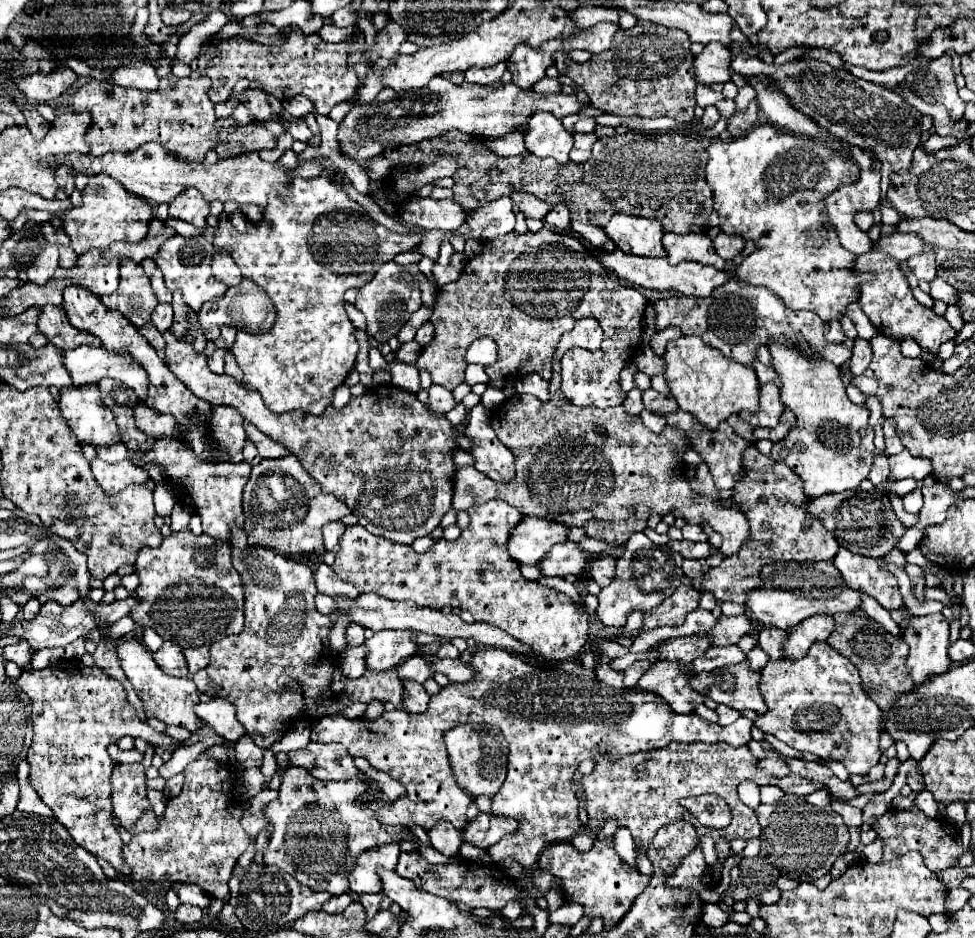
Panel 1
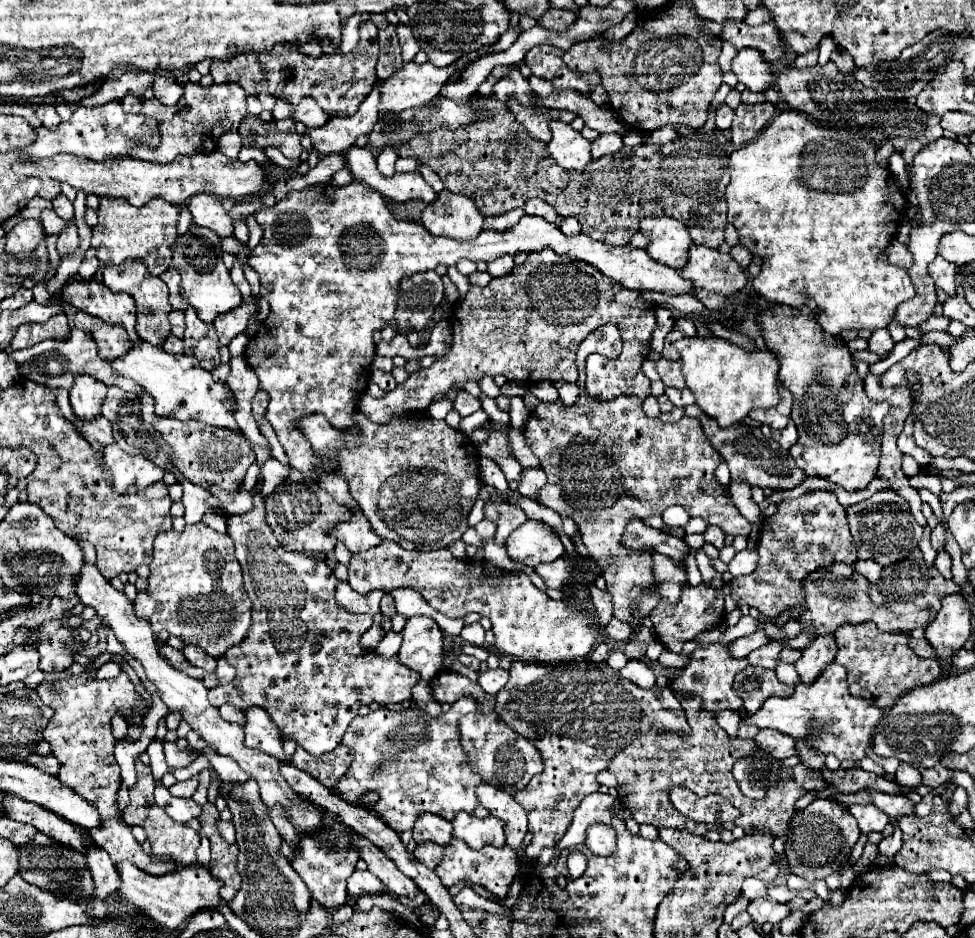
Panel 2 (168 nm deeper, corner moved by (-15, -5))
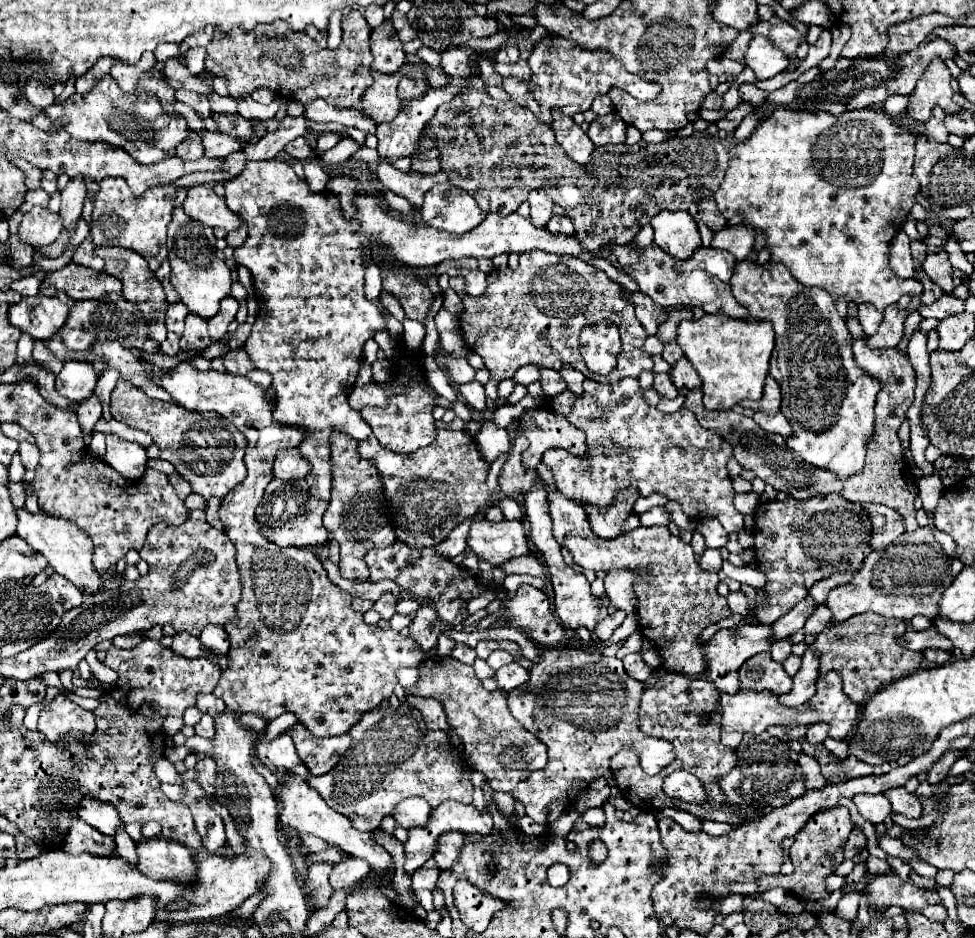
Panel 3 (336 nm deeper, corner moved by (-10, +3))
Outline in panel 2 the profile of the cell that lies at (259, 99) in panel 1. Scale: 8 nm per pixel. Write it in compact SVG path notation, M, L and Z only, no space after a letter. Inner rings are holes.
M302 98L302 102L298 106L294 106L294 116L296 122L306 124L308 128L318 128L322 124L328 122L330 114L326 114L312 98Z

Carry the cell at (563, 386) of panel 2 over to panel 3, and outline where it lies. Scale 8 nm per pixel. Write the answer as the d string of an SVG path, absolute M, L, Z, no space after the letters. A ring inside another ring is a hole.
M561 370L561 376L567 382L569 390L573 390L575 394L583 394L583 380L585 380L585 376L581 372L577 372L577 370Z

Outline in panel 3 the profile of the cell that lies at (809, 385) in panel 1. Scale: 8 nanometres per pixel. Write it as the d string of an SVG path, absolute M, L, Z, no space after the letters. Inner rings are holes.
M737 260L731 276L731 292L749 310L751 318L769 320L773 324L775 350L771 356L769 374L775 380L781 380L781 414L793 428L791 436L787 438L787 448L795 450L811 466L831 470L843 478L861 472L867 454L867 440L873 434L873 408L881 384L867 372L861 372L861 368L855 364L851 352L853 338L845 326L845 320L837 314L835 300L823 288L807 288L799 284L789 274L785 264L779 262L757 264L751 260Z

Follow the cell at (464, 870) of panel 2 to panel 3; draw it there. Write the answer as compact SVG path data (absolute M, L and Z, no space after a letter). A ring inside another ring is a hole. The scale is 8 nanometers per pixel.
M447 832L439 838L439 850L433 854L433 860L441 870L450 868L451 864L459 858L463 844L463 834L461 832Z

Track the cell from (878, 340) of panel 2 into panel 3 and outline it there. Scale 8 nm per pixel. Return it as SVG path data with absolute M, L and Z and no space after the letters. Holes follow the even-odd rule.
M861 304L859 306L859 314L857 314L863 330L867 336L873 336L879 328L879 324L883 322L883 314L881 312L875 312L873 304Z

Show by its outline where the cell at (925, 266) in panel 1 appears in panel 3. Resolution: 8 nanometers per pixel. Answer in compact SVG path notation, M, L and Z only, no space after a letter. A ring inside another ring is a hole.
M931 252L927 254L925 262L923 262L923 270L927 272L927 276L931 278L931 282L935 282L945 294L951 294L955 284L951 280L951 264L947 260L947 252Z

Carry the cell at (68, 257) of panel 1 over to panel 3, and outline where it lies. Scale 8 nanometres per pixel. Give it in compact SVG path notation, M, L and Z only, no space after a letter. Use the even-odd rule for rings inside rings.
M87 236L73 252L73 262L79 264L79 266L87 266L87 268L93 268L93 270L103 270L103 260L99 256L95 256L95 246L91 242L91 238Z

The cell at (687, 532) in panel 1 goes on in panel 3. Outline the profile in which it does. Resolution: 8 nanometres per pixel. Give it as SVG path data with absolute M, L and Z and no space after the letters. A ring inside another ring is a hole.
M703 518L697 524L697 532L703 534L709 548L723 548L727 544L727 532L715 518Z

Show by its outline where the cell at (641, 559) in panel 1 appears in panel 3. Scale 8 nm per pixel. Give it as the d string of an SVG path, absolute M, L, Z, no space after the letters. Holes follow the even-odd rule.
M617 610L615 614L609 614L605 620L601 620L601 622L597 624L597 628L593 628L593 634L595 634L599 640L607 640L621 622L623 622L623 616L619 616L619 610Z

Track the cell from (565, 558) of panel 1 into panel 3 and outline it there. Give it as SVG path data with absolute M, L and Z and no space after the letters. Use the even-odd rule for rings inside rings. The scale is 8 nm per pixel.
M519 556L515 560L507 560L501 564L501 570L509 576L509 574L529 574L529 576L539 576L541 580L545 580L545 568L541 566L541 562L537 562L535 556Z

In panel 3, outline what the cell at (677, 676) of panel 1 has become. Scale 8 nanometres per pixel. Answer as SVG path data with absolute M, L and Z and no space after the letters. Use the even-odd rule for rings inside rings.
M747 622L743 626L737 626L735 632L731 630L719 630L707 644L705 644L705 654L709 658L709 664L707 664L707 678L711 682L715 682L717 690L719 692L729 692L729 694L735 694L739 692L739 668L741 664L759 654L759 652L767 652L771 650L771 640L773 638L773 632L771 632L771 626L763 626L763 624L753 624L753 622Z

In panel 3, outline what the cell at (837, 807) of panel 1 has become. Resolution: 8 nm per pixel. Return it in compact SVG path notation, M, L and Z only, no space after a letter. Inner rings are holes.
M857 794L853 802L857 804L861 816L867 818L871 824L879 824L889 814L893 814L891 802L883 794Z

